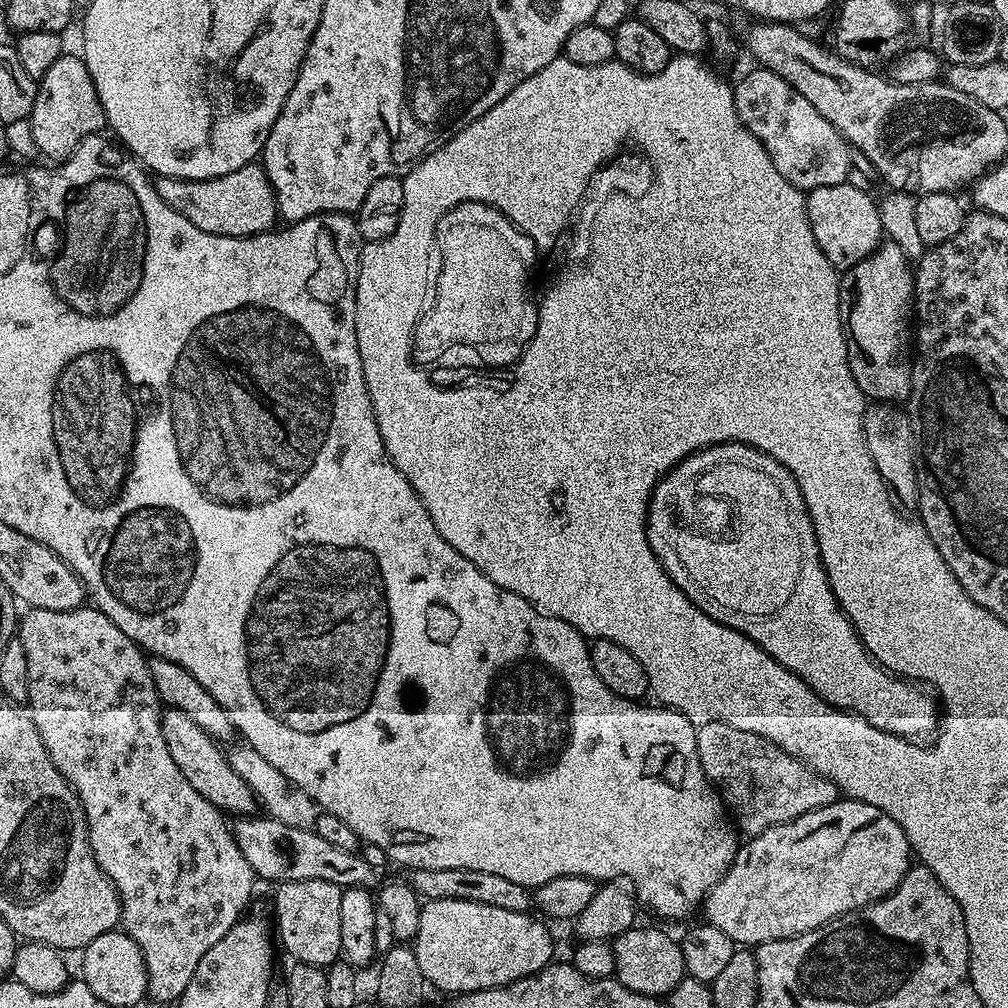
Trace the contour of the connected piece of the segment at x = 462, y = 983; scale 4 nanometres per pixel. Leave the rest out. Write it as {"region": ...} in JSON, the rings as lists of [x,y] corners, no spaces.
{"region":[[[442,898],[441,900],[429,900],[421,907],[420,921],[418,922],[418,934],[414,941],[416,957],[418,958],[418,970],[422,970],[425,981],[436,988],[441,988],[447,994],[459,994],[462,992],[477,992],[487,988],[497,988],[503,984],[509,984],[515,980],[526,978],[538,970],[542,970],[548,964],[553,963],[552,956],[552,932],[549,925],[543,919],[535,920],[535,915],[527,912],[515,912],[514,910],[498,910],[498,906],[482,906],[482,902],[462,902],[458,898]]]}

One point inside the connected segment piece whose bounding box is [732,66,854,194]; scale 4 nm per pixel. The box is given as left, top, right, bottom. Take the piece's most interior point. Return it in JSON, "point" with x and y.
{"point":[809,152]}

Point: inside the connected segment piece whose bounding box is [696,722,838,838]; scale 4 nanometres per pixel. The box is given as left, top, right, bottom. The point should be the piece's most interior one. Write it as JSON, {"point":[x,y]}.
{"point":[761,786]}

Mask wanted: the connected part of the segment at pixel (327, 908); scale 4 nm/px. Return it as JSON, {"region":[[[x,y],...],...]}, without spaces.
{"region":[[[286,880],[277,888],[280,889],[276,892],[276,924],[274,920],[274,928],[278,933],[279,943],[280,940],[284,943],[285,950],[292,955],[291,959],[297,964],[309,964],[310,966],[318,966],[322,969],[327,969],[329,964],[337,963],[342,956],[340,951],[340,947],[342,946],[342,933],[340,932],[340,903],[342,903],[342,889],[334,882],[322,882],[321,880]]]}

